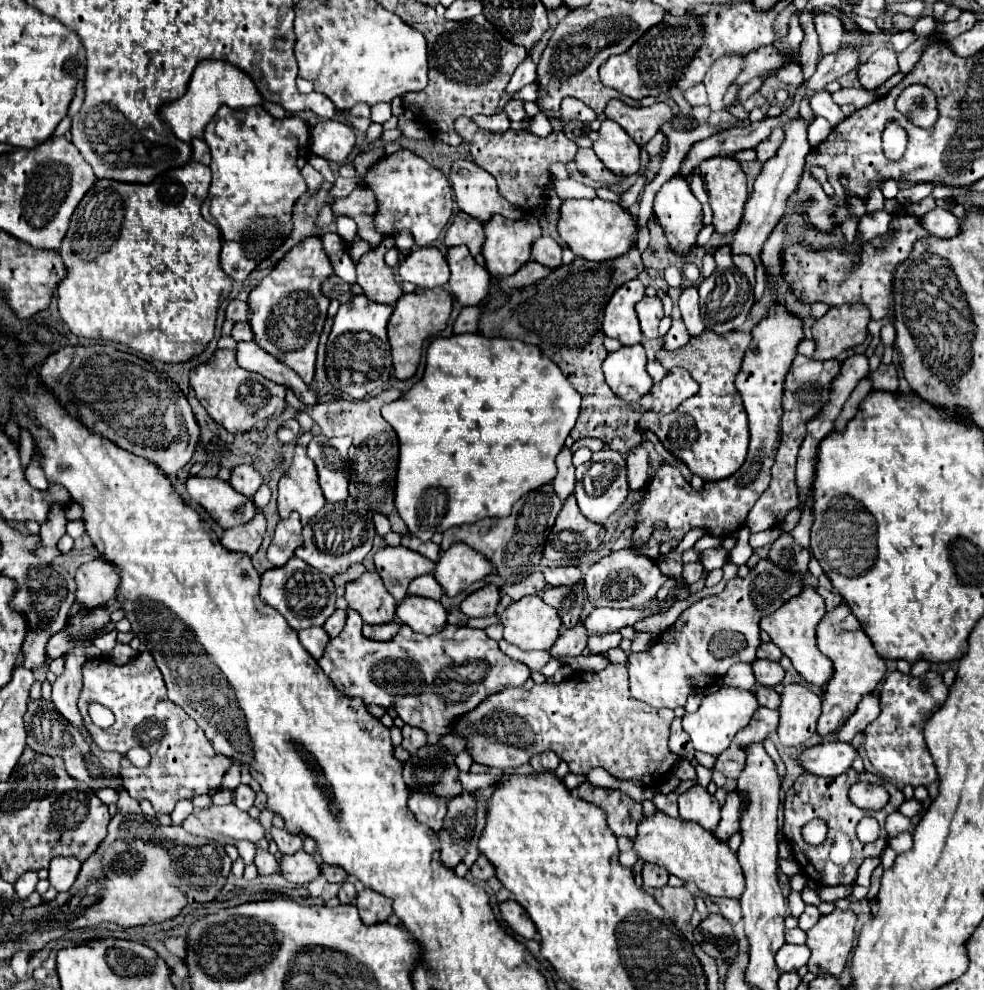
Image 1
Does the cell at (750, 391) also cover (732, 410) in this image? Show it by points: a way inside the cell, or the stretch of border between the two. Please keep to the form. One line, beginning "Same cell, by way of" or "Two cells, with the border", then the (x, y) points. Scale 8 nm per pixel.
Two cells, with the border (742, 464), (746, 461), (750, 433), (747, 414), (742, 397), (736, 388), (735, 379), (742, 367), (745, 353), (748, 346), (752, 343), (753, 337)

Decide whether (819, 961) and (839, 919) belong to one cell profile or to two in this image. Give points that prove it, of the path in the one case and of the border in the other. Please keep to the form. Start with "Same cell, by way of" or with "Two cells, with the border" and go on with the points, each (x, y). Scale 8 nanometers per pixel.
Same cell, by way of (832, 938)

